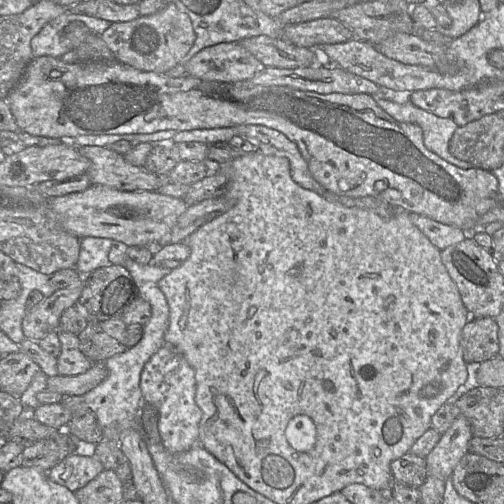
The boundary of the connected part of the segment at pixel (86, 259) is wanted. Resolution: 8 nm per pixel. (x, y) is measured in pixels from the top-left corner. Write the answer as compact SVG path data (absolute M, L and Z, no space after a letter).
M85 237L80 239L79 258L76 263L76 270L87 276L94 270L109 266L109 251L112 245L111 239L100 237Z

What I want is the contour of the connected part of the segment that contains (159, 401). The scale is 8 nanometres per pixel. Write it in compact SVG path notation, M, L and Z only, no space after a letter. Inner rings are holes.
M164 344L146 362L141 372L142 401L158 411L158 430L161 444L172 453L189 450L198 444L202 411L195 401L196 379L193 368L173 346Z

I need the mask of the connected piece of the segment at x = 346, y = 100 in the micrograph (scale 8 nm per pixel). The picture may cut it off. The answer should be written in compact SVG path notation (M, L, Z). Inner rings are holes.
M41 56L33 58L29 62L21 80L6 97L6 102L10 107L19 130L23 130L35 136L50 138L77 137L79 135L143 134L162 130L175 130L180 132L194 129L233 127L239 124L264 125L282 132L298 146L303 158L307 162L311 175L329 193L354 198L373 196L388 203L392 207L427 216L437 222L460 228L467 234L473 234L471 229L482 215L497 206L501 206L498 180L491 171L481 168L462 169L445 161L425 147L423 142L423 131L420 126L395 120L377 105L375 98L370 94L344 94L337 92L320 94L314 91L300 90L289 86L245 86L242 82L205 81L189 75L183 77L169 77L166 74L138 70L117 60L110 62L66 63L62 61L61 58Z

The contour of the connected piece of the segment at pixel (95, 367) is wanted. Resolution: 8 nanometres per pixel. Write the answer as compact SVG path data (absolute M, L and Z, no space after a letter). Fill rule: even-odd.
M96 362L85 373L75 376L56 375L47 378L47 389L63 396L82 396L108 376L103 362Z

